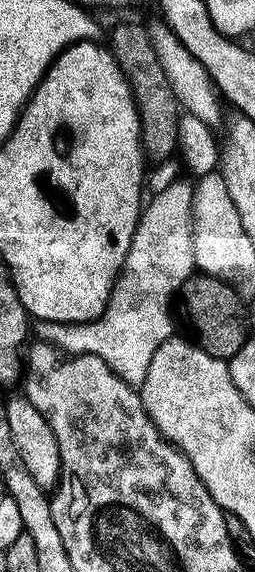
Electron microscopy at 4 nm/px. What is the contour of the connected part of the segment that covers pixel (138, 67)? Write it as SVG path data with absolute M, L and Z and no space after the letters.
M120 25L112 33L112 45L110 51L116 56L118 67L126 75L126 79L132 88L132 94L136 99L136 110L140 112L140 138L144 146L144 152L149 162L163 163L173 160L180 148L179 129L182 118L180 100L174 95L174 87L170 85L170 79L158 59L158 51L152 42L152 34L147 28L140 25Z

